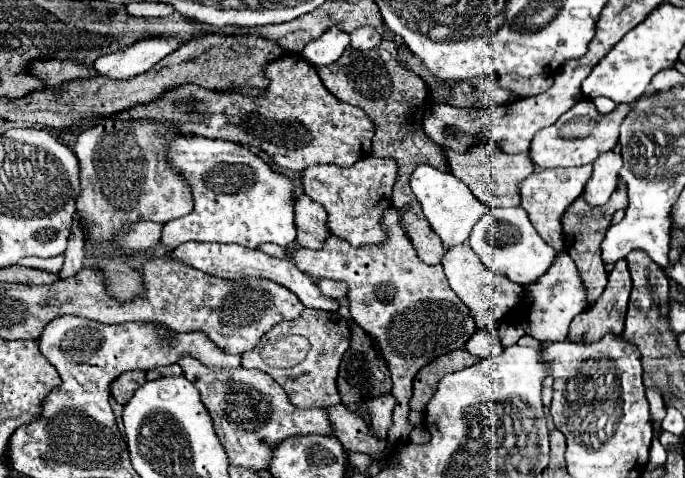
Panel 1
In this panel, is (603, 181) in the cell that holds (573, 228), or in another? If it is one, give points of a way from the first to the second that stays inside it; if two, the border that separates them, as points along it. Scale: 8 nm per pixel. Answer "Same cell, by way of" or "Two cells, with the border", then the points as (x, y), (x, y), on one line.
Two cells, with the border (581, 197), (583, 197), (584, 202), (589, 207), (603, 206), (617, 190), (619, 183), (621, 183)

